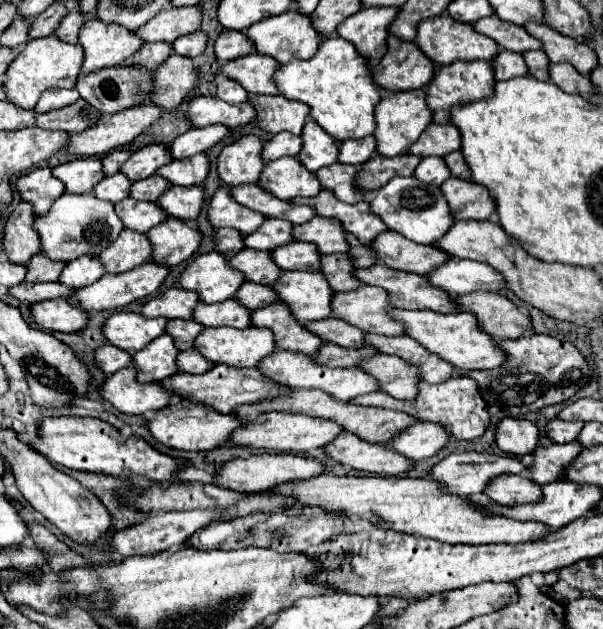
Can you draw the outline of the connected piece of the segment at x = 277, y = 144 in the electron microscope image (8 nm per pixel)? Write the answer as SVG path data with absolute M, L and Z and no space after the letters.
M280 132L276 136L272 136L270 142L264 142L262 146L262 160L270 162L282 156L296 156L300 152L300 136L292 136L288 132Z

